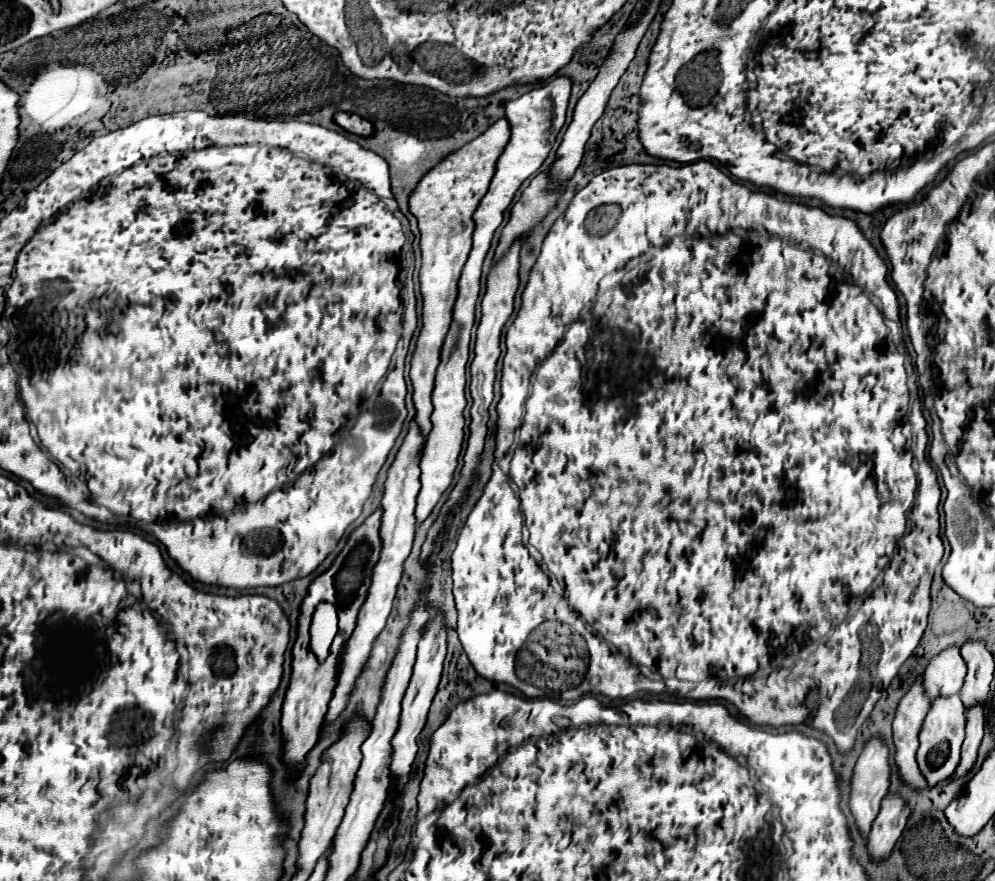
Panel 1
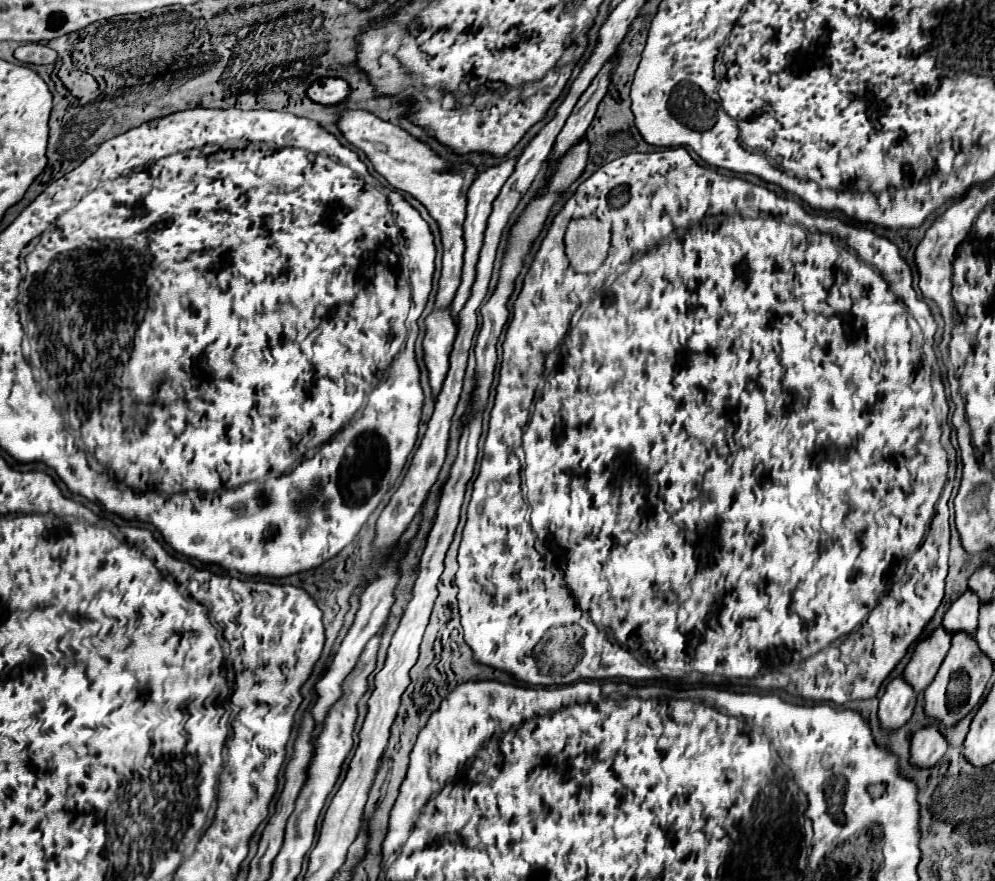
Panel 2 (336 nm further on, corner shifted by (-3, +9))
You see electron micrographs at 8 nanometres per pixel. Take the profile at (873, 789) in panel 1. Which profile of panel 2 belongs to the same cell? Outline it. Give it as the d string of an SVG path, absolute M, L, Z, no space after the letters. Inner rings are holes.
M892 678L886 686L884 696L880 698L878 718L882 728L900 728L910 720L916 706L916 692L912 686L902 678Z

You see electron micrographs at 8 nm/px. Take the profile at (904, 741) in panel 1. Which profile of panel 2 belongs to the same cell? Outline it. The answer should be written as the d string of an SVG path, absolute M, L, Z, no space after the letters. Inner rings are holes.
M940 626L916 644L912 658L904 668L904 678L912 684L912 688L916 688L916 692L926 690L934 680L942 660L950 650L950 638L952 634Z

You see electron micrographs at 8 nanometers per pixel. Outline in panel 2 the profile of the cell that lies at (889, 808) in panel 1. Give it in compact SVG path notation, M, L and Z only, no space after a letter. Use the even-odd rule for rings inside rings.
M928 724L912 736L912 762L918 766L934 766L948 750L948 740L936 724Z

